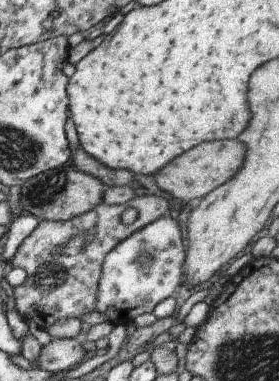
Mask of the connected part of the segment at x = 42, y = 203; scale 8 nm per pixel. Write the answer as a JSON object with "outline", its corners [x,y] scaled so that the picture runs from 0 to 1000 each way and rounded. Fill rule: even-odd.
{"outline":[[[233,430],[136,457],[79,483],[72,533],[86,556],[111,559],[140,577],[244,580],[369,530],[376,493],[351,467]]]}

